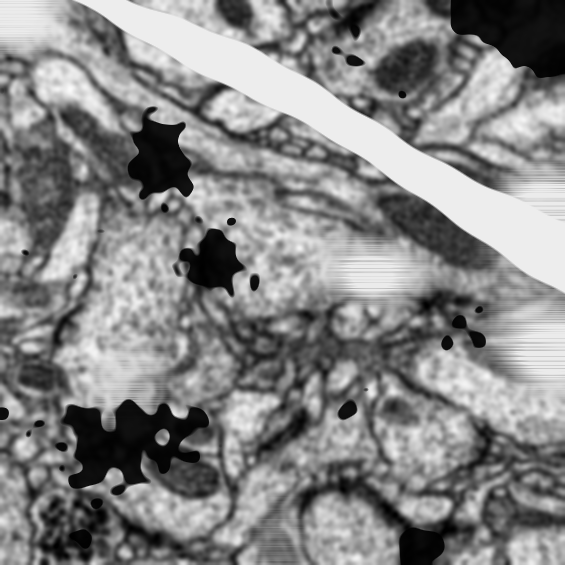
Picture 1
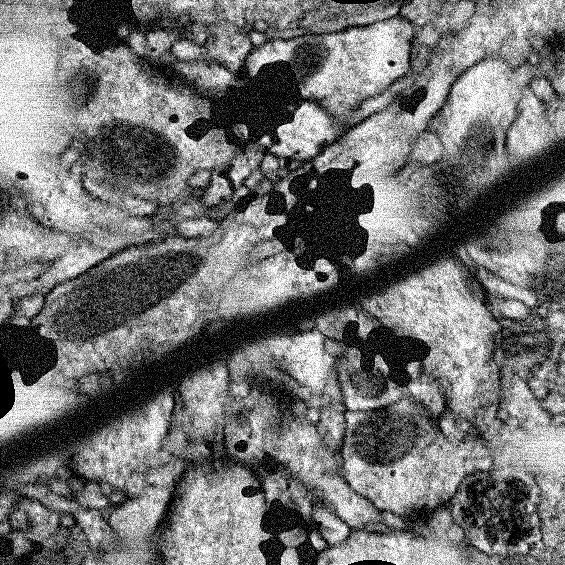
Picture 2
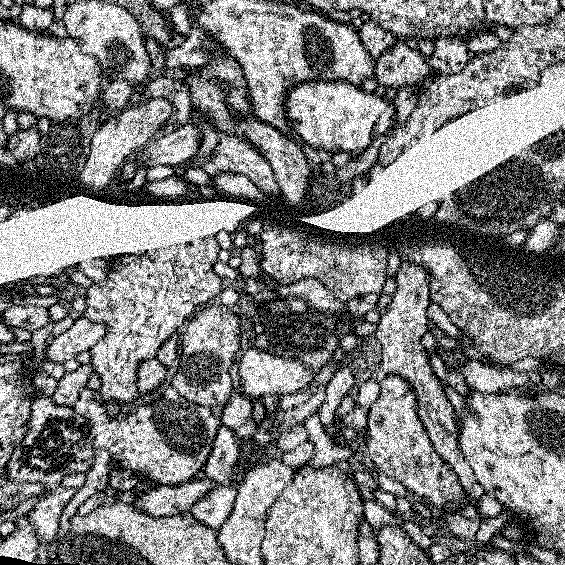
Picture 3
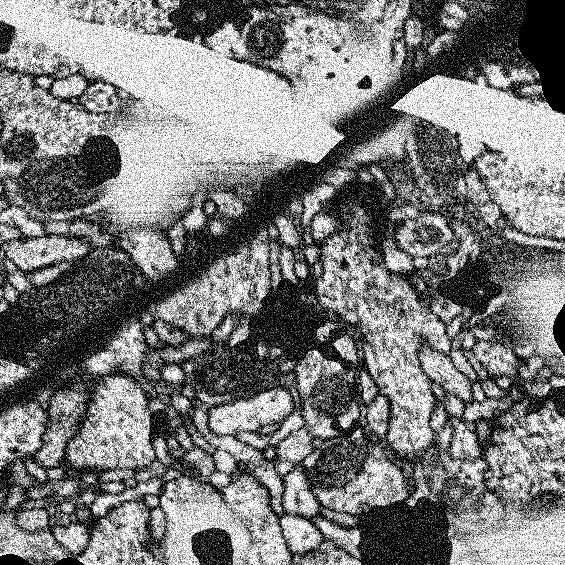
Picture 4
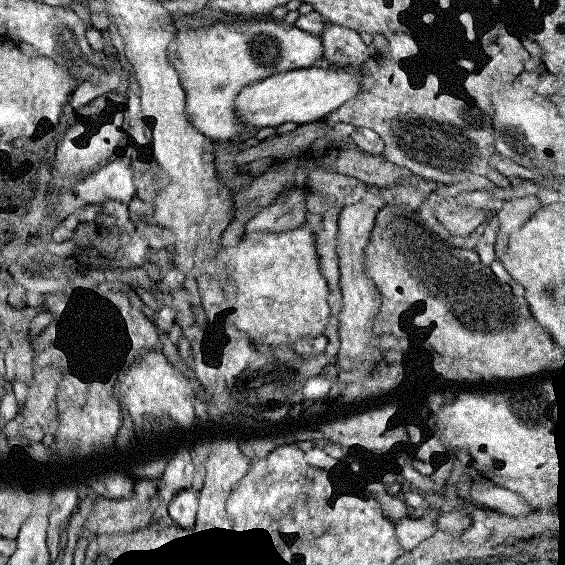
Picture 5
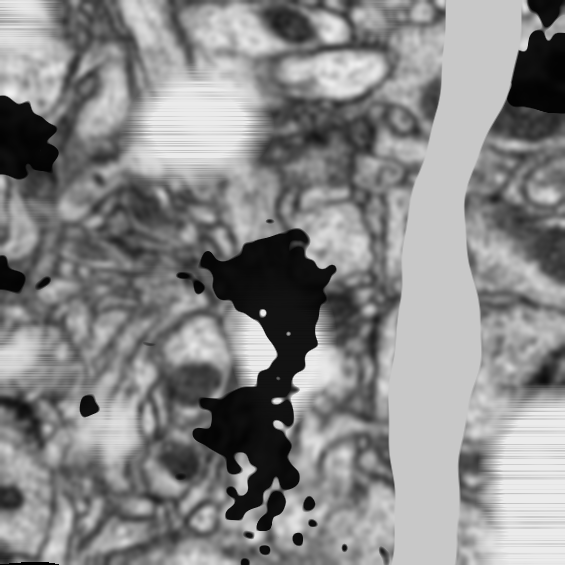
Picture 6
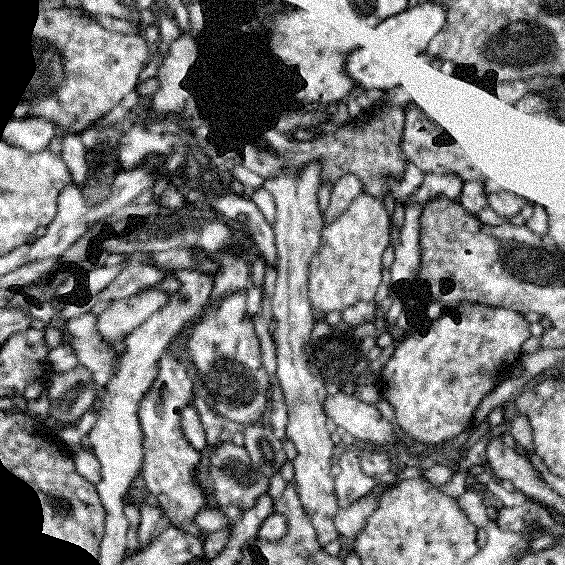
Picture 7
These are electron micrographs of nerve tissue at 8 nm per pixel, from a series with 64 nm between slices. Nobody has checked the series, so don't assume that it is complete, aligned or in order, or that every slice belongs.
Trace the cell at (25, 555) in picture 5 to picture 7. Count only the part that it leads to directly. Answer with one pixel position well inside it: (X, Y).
(117, 445)

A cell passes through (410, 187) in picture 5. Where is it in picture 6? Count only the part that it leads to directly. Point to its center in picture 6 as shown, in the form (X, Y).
(486, 185)

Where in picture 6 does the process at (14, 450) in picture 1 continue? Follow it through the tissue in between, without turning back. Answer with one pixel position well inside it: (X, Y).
(109, 325)

